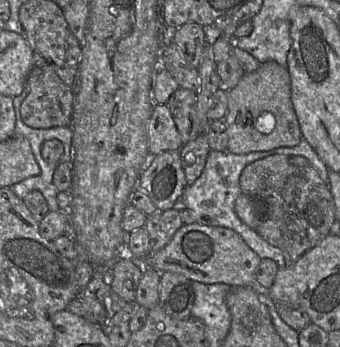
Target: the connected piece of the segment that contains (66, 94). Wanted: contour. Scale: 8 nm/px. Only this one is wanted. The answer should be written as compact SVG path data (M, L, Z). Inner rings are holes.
M50 65L34 66L26 86L29 93L21 104L20 112L27 126L49 129L70 125L75 94Z

